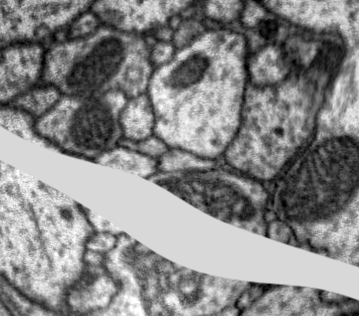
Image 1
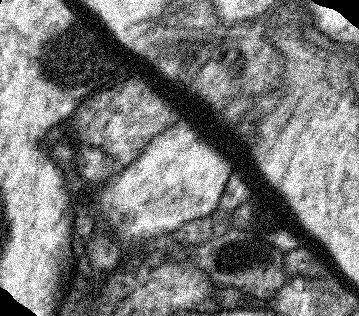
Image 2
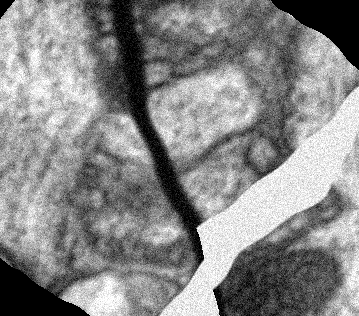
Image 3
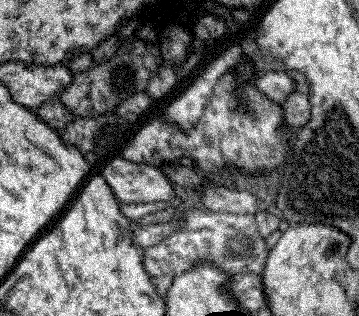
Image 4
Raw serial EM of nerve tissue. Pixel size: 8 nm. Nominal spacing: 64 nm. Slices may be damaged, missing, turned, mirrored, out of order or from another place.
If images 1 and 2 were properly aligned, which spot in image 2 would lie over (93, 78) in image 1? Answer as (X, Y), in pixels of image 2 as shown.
(254, 248)

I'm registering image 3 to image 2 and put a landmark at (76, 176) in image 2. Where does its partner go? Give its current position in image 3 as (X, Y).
(276, 139)

